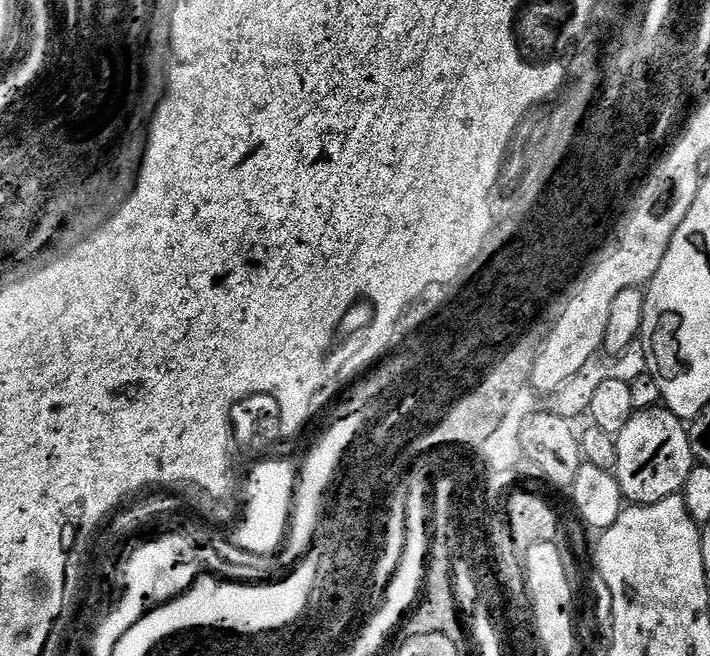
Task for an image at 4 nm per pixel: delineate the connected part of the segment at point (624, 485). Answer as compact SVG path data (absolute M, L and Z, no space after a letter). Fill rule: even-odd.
M655 406L637 411L630 422L626 422L626 430L616 437L616 449L618 462L614 475L629 505L653 504L662 502L662 498L683 493L694 461L685 421L678 419L667 408Z

